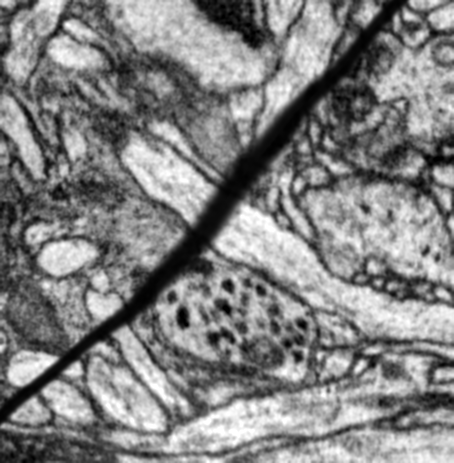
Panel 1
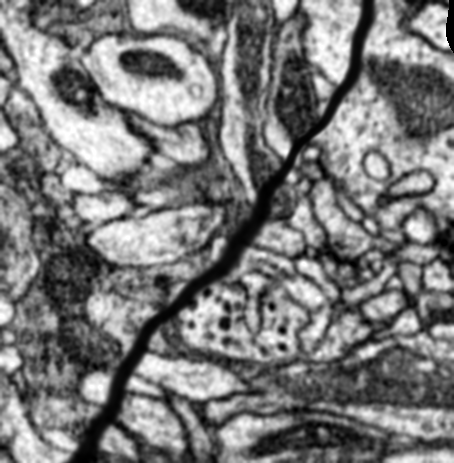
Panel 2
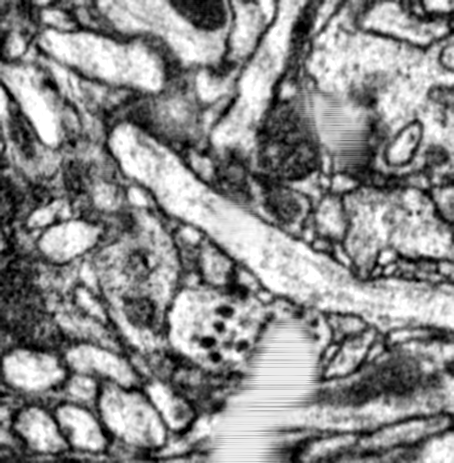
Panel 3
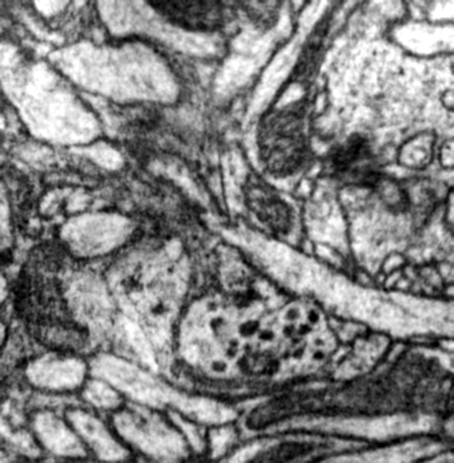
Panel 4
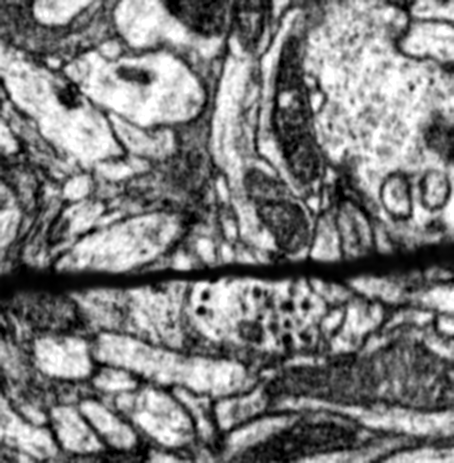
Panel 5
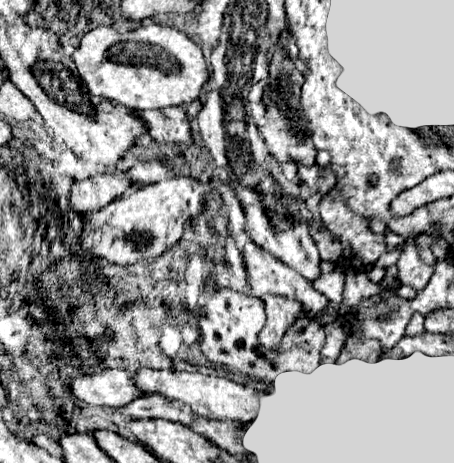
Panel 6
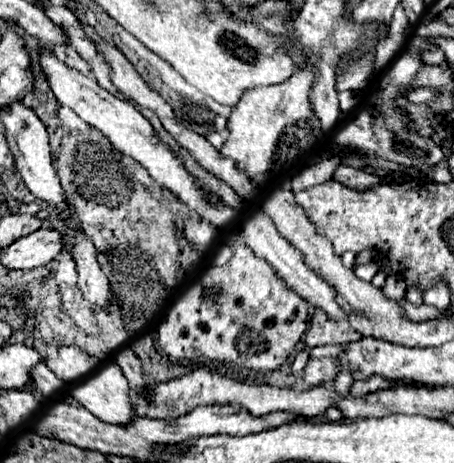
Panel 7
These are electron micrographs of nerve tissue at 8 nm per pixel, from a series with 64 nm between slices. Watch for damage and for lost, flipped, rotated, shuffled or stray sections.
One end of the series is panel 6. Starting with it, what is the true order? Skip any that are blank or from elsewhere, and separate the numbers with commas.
6, 2, 5, 4, 3, 1, 7

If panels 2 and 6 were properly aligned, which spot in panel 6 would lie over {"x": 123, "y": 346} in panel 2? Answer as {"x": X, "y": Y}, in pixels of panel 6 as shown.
{"x": 104, "y": 351}

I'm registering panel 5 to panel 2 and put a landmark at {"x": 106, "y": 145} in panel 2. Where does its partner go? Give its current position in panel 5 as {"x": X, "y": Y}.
{"x": 102, "y": 151}

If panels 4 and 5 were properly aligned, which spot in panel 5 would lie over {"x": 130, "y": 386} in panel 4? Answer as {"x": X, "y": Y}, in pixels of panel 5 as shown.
{"x": 125, "y": 361}

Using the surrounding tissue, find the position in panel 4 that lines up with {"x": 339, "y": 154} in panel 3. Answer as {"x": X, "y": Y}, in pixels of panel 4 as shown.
{"x": 335, "y": 154}

